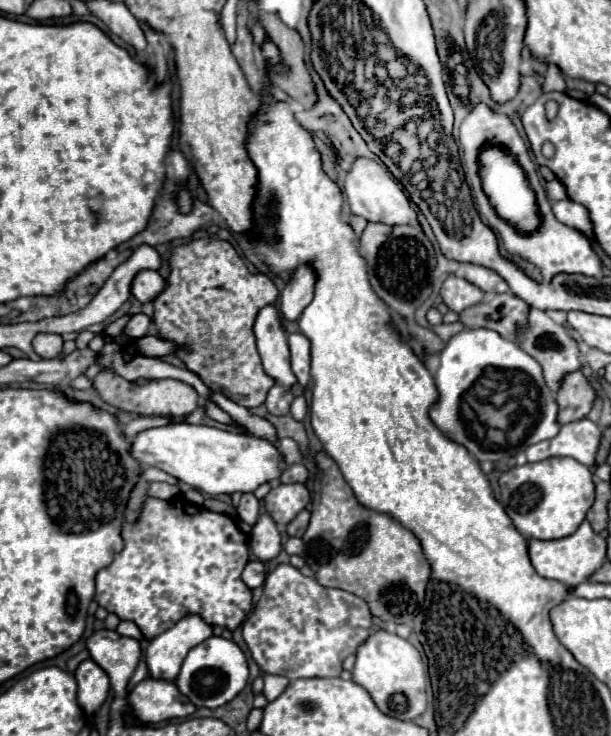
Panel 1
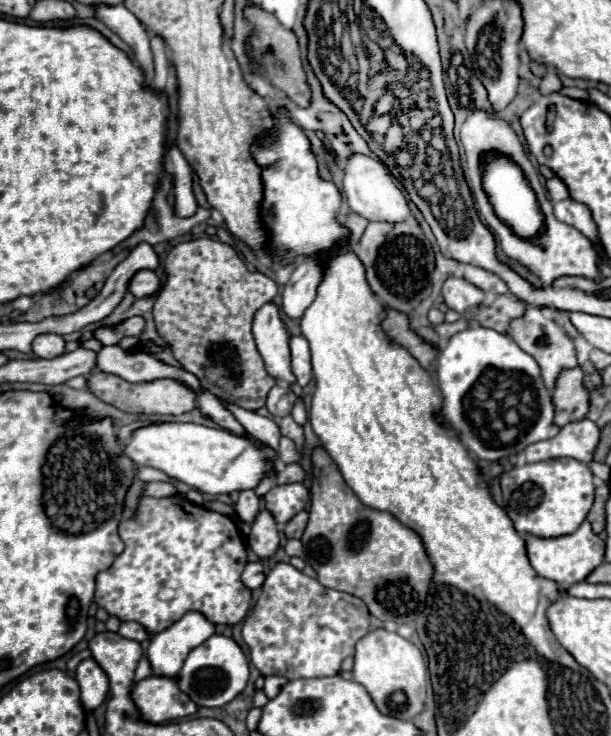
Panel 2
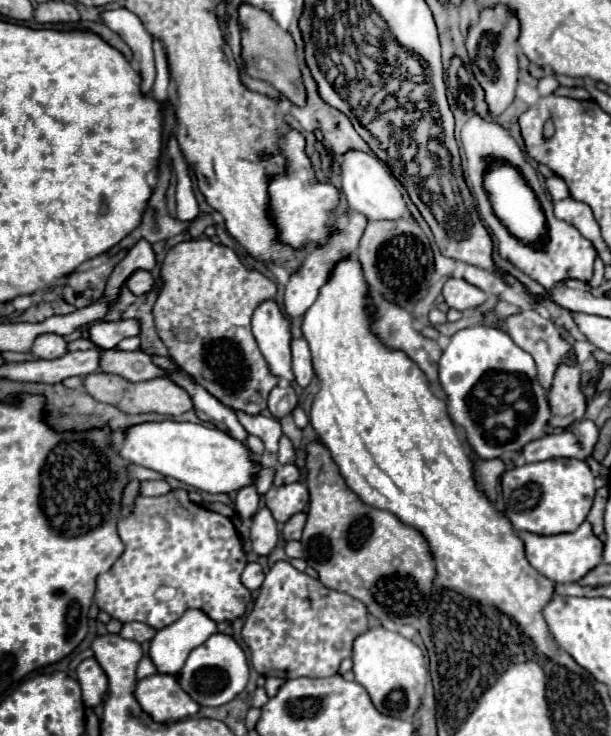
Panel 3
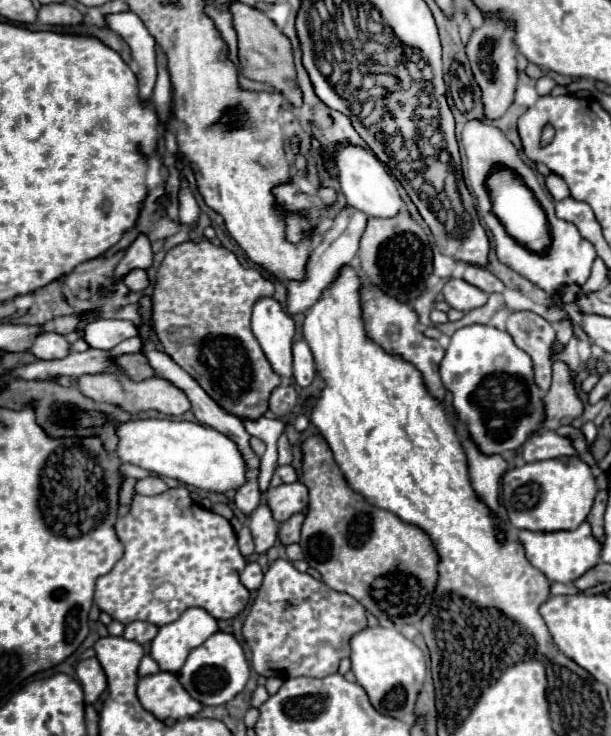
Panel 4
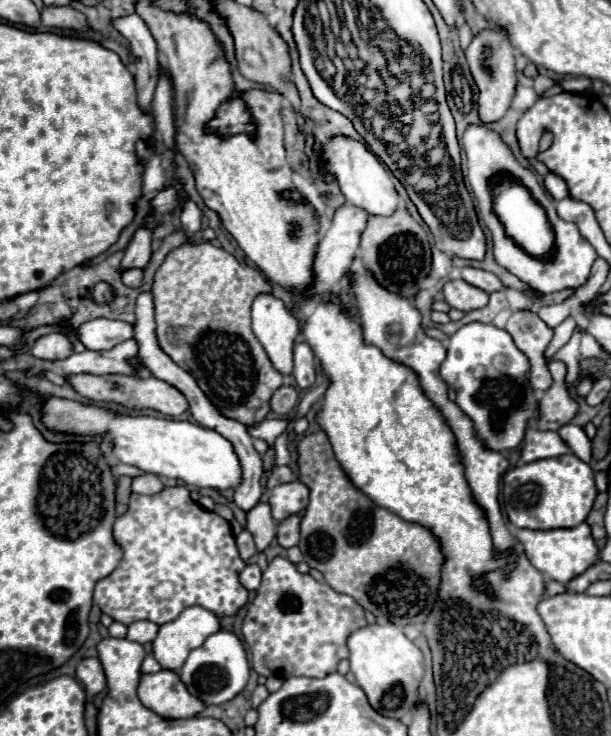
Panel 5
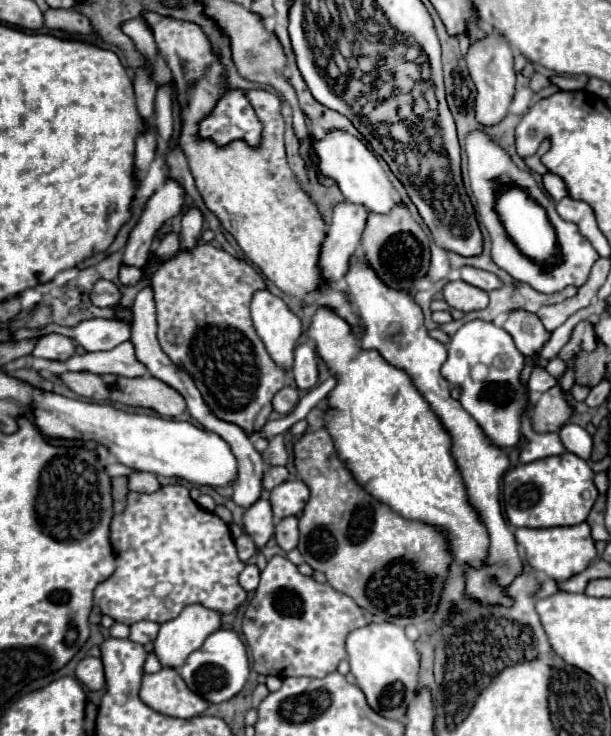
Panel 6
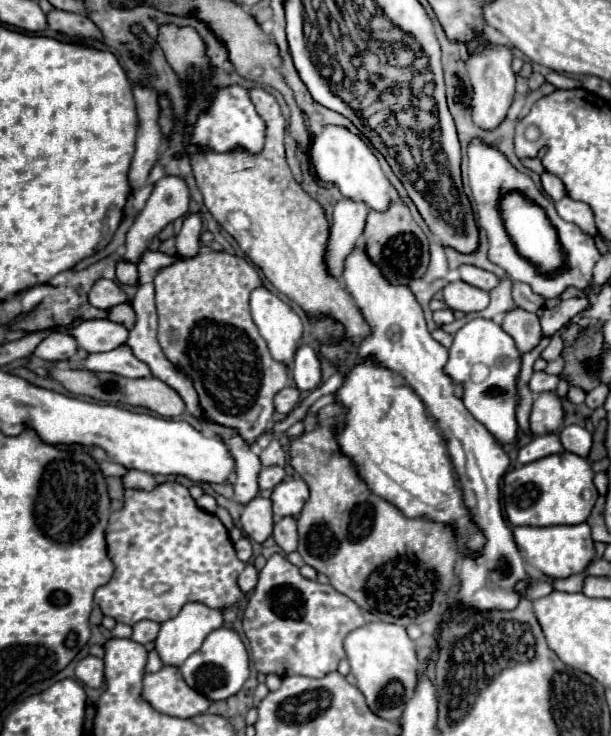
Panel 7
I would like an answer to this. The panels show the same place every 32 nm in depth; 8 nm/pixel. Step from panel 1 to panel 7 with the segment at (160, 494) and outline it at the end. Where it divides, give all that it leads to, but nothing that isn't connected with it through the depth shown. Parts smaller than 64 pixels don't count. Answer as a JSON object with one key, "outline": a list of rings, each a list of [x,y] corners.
{"outline":[[[128,470],[122,476],[122,484],[124,488],[138,488],[138,490],[152,490],[156,486],[156,480],[152,474],[148,472],[132,472]]]}

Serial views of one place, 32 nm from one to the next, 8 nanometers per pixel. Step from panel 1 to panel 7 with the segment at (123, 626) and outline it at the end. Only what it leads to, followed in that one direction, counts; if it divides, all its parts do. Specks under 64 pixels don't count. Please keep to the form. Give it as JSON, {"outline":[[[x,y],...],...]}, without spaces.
{"outline":[[[152,620],[136,622],[132,628],[134,628],[134,632],[132,632],[132,640],[140,642],[140,644],[154,642],[156,636],[158,636],[158,632],[160,632],[160,624],[158,624],[158,622],[152,622]]]}

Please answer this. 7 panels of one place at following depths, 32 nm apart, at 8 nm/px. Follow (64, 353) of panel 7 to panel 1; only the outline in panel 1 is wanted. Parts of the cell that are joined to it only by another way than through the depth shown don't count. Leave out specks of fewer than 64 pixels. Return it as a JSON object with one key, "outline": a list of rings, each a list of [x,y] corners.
{"outline":[[[38,334],[34,340],[32,340],[32,346],[34,346],[34,352],[40,356],[40,358],[56,358],[62,354],[62,336],[58,334]]]}

